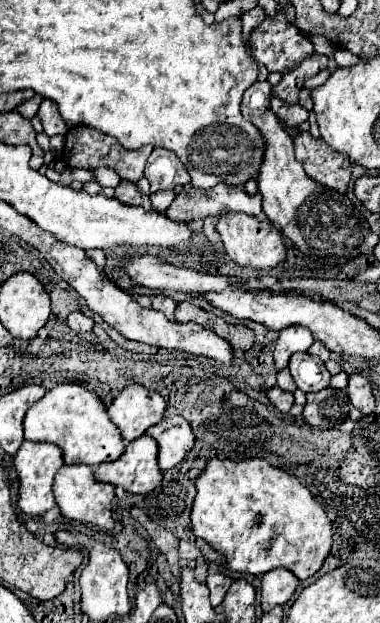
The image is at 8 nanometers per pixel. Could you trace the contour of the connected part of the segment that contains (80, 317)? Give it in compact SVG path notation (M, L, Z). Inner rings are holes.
M72 312L70 316L68 316L68 326L74 330L74 332L90 332L92 330L92 326L94 326L94 320L92 318L88 318L86 314L82 314L82 312Z

